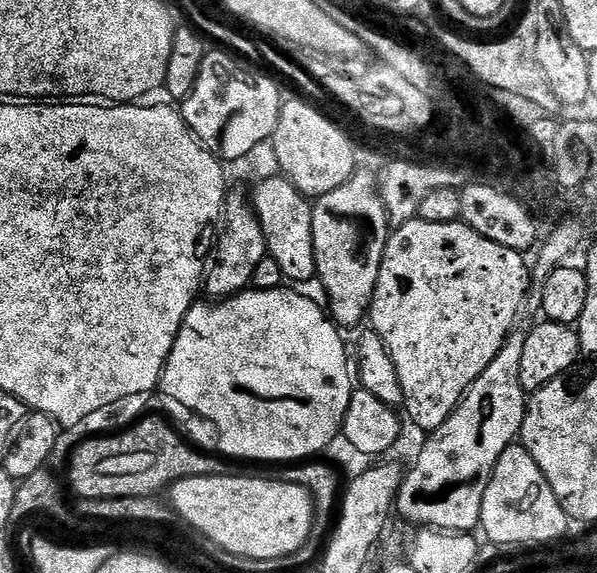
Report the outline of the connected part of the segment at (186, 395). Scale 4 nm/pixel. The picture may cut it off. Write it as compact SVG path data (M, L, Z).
M283 285L263 291L239 291L237 295L215 303L195 302L184 317L166 358L160 391L180 406L195 411L200 418L207 419L218 430L217 450L231 460L255 463L306 461L321 456L318 454L334 438L339 438L350 398L356 390L352 363L346 360L343 332L333 318L298 291L301 290Z

